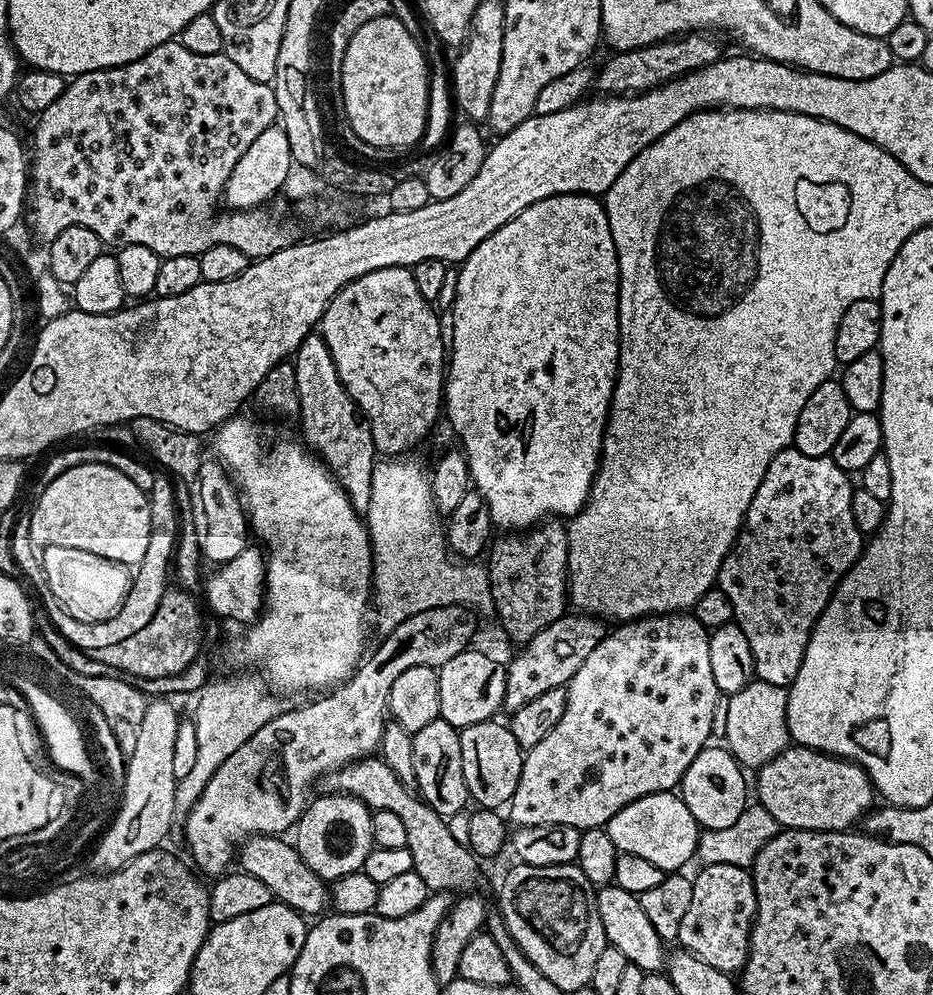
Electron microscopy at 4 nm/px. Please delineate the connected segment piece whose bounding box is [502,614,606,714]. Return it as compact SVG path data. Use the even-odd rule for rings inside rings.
M565 614L559 616L550 626L538 630L534 638L519 649L520 652L506 664L506 692L504 694L503 711L511 714L522 710L526 702L538 698L538 694L546 694L546 690L563 688L578 674L578 666L586 662L586 657L602 642L606 635L605 621L591 614Z

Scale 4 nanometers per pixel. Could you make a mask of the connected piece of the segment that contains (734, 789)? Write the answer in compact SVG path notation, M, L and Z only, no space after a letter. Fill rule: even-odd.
M704 747L698 754L698 758L694 758L694 762L690 762L690 770L686 770L686 774L679 782L678 794L684 799L686 806L690 806L690 814L694 814L694 818L700 823L701 829L726 830L726 826L734 826L734 822L738 822L738 818L744 813L745 808L749 807L750 784L749 781L748 784L744 781L745 769L738 763L736 757L728 751L727 747L712 747Z

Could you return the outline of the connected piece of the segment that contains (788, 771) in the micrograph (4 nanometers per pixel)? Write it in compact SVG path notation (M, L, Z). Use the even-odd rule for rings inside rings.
M789 746L770 762L763 764L755 773L754 792L758 802L775 818L781 829L801 828L811 832L843 832L861 819L873 807L874 789L871 778L859 764L841 760L839 756L827 756L825 752L815 752L807 746Z

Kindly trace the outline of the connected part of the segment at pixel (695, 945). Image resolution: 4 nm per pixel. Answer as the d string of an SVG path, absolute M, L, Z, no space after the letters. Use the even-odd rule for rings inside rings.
M706 864L692 880L692 897L676 940L685 952L693 952L706 966L736 974L748 960L752 921L756 918L754 882L748 868L729 864Z

